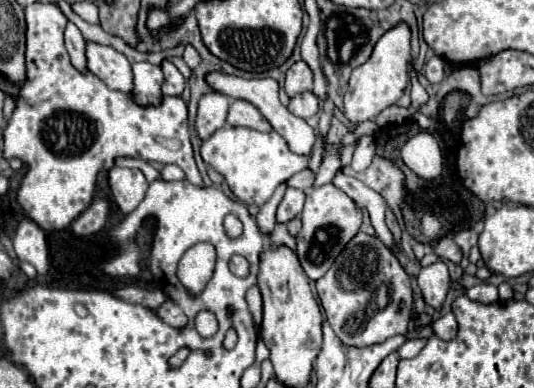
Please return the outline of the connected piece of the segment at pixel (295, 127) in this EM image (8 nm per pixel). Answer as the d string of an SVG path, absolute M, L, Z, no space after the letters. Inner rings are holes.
M209 71L205 75L205 83L213 89L213 91L219 91L231 99L245 99L249 103L253 103L261 113L263 117L271 123L271 127L287 141L289 149L297 155L309 155L309 151L313 149L313 143L315 143L315 131L299 117L291 115L287 111L287 107L281 105L279 101L279 83L271 77L267 79L243 79L243 77L235 77L235 75L227 75L227 73L221 73L221 71Z

